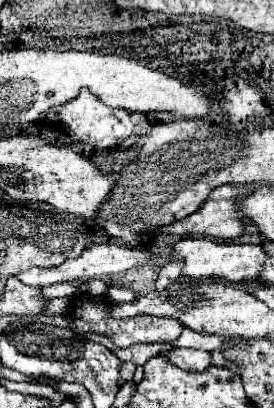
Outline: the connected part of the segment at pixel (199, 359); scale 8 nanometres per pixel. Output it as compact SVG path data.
M171 349L163 355L167 357L167 361L171 361L173 365L185 371L203 371L211 365L209 353L199 351L199 349Z

